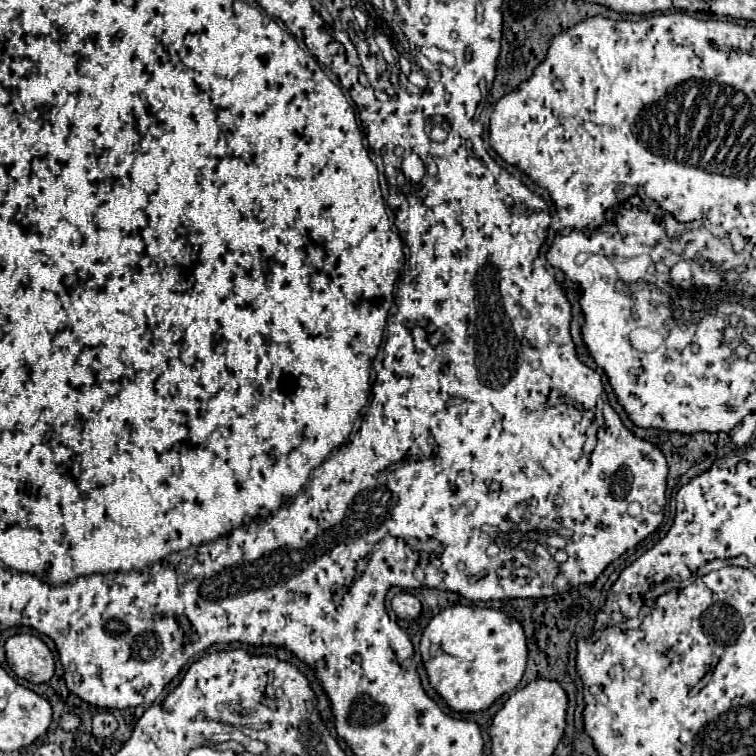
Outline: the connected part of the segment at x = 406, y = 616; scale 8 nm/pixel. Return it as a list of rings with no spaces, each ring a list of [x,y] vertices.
[[[407,592],[395,594],[391,600],[391,608],[403,620],[413,620],[421,614],[421,602],[413,594],[407,594]]]

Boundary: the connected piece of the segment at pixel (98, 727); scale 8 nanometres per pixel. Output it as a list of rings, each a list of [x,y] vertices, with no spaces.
[[[101,712],[93,718],[93,734],[97,738],[107,738],[117,730],[117,720],[109,712]]]

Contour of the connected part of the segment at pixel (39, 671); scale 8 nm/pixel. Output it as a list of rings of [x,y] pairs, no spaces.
[[[15,634],[5,642],[9,668],[23,680],[33,684],[49,682],[55,672],[51,650],[33,634]]]

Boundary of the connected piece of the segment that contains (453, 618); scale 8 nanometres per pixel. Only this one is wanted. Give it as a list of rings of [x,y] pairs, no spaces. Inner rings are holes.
[[[453,606],[433,616],[421,634],[419,650],[421,650],[423,666],[427,670],[431,686],[449,704],[449,708],[457,712],[487,710],[499,696],[515,690],[525,672],[527,654],[529,654],[525,632],[513,616],[501,610],[479,608],[479,606]]]

